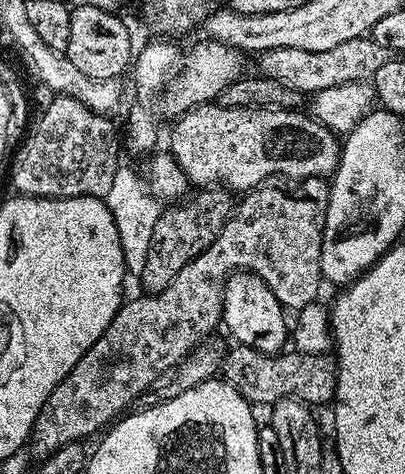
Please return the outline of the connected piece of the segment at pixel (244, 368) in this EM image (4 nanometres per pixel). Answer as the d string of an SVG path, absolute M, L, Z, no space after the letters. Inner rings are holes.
M235 344L225 352L221 363L222 377L253 405L271 406L278 400L297 399L309 406L318 407L335 400L337 387L337 361L331 352L304 354L295 349L286 349L276 355L259 353L249 346Z

